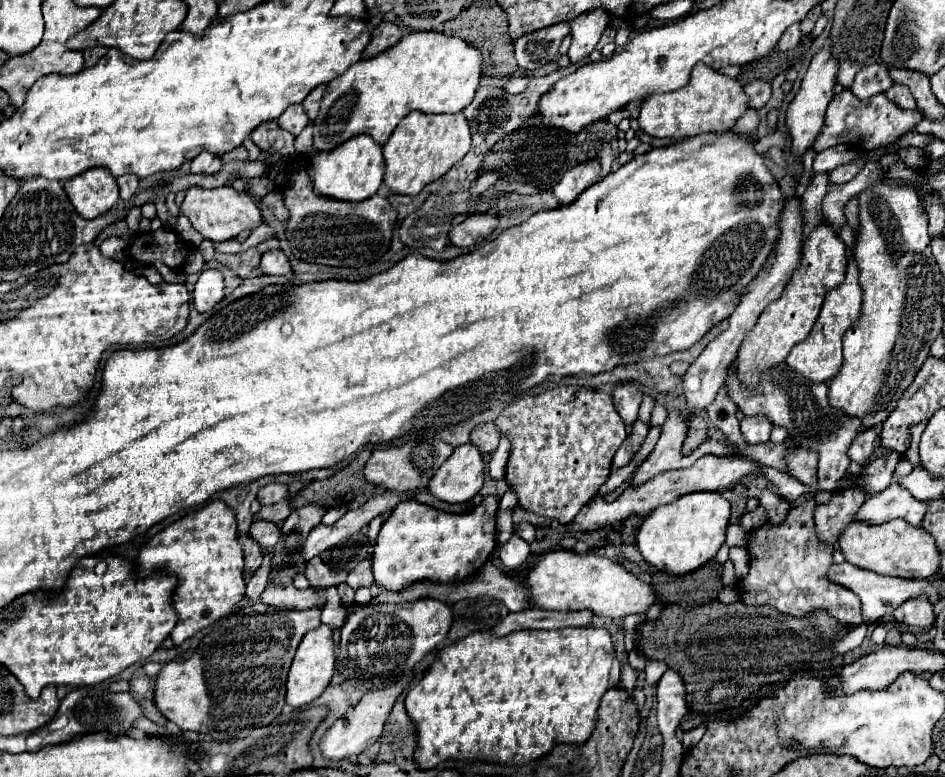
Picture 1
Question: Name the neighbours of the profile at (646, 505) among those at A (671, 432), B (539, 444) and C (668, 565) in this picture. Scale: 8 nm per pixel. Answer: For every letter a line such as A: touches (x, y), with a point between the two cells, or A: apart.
A: touches (665, 471)
B: touches (581, 508)
C: touches (679, 498)

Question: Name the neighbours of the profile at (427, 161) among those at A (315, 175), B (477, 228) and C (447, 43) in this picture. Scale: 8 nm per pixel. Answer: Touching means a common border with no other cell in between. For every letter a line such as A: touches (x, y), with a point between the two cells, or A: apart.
A: touches (383, 161)
B: apart
C: touches (420, 112)

